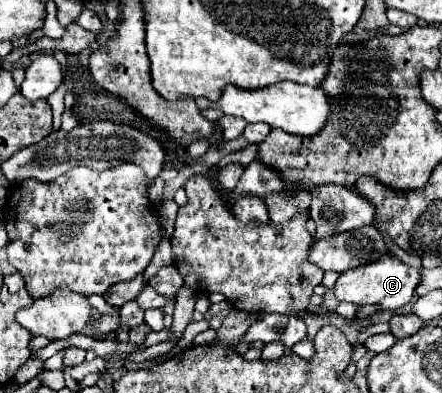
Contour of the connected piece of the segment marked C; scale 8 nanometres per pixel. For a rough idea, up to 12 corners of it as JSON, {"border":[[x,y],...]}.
{"border":[[387,254],[343,272],[341,302],[397,310],[411,302],[419,268]]}

